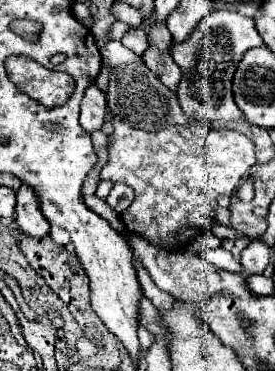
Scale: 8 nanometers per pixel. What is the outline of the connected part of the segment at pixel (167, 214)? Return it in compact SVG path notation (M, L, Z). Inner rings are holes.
M113 117L111 123L109 159L99 177L111 183L125 183L135 191L133 203L121 213L125 229L167 251L185 249L209 231L217 197L231 195L241 177L255 165L255 145L251 145L247 135L235 129L169 125L153 133L135 129L121 117Z

